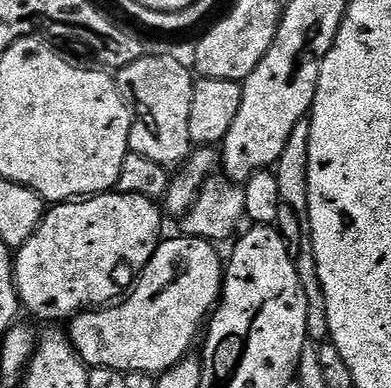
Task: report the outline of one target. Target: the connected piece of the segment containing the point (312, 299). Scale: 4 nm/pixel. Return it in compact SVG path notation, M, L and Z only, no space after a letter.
M305 120L294 124L294 132L290 132L290 140L286 140L286 148L282 148L282 156L276 161L274 173L278 180L280 201L290 213L296 217L296 226L302 233L294 238L294 261L298 280L306 296L306 332L308 341L312 344L324 344L329 341L330 324L326 316L326 296L320 287L314 248L312 247L312 229L308 215L308 161L310 160L310 121Z

